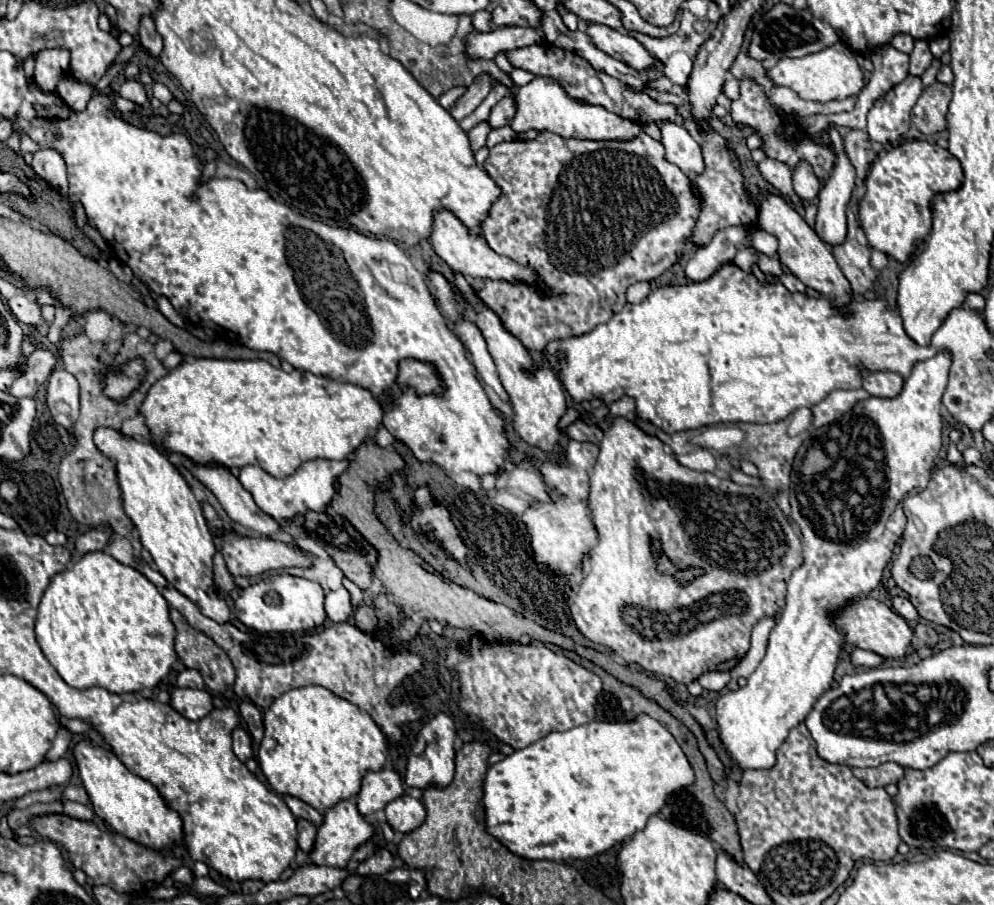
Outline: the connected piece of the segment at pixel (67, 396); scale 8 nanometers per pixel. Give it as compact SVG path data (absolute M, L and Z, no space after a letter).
M63 368L51 372L47 380L47 406L57 424L71 428L79 416L79 384L73 374Z

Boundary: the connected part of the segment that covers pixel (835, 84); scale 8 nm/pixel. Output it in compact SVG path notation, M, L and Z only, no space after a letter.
M837 42L821 52L807 54L803 58L783 58L775 66L767 68L767 76L775 86L787 86L795 90L799 98L813 102L829 102L829 100L843 100L849 96L857 96L865 86L863 72L855 60L855 54L843 42Z

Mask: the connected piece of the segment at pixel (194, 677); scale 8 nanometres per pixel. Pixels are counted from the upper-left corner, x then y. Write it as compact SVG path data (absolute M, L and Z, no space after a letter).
M181 670L181 674L177 676L177 686L179 688L205 688L205 682L201 678L201 674L197 670Z

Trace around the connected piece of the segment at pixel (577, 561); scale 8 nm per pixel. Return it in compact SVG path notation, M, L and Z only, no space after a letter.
M569 442L563 452L563 460L543 462L539 468L543 482L551 490L551 496L555 494L557 498L547 502L535 502L519 516L521 522L527 526L527 532L531 538L529 548L533 552L535 564L545 564L549 570L561 576L571 576L579 572L585 554L589 554L599 542L599 534L587 506L589 472L595 466L597 454L599 454L597 444Z

